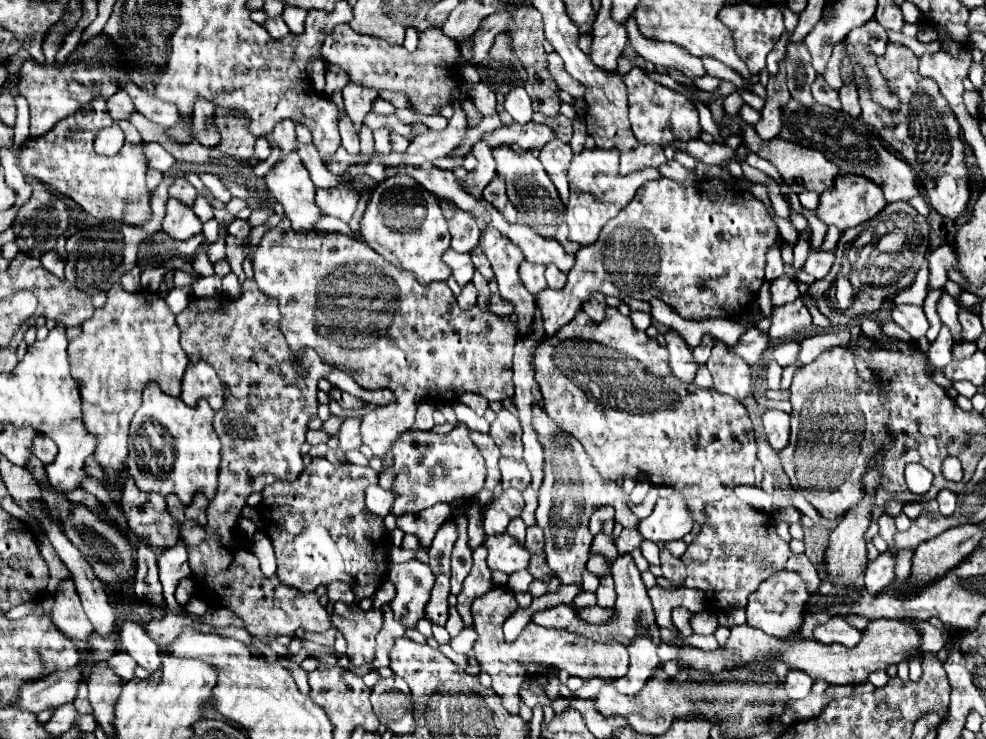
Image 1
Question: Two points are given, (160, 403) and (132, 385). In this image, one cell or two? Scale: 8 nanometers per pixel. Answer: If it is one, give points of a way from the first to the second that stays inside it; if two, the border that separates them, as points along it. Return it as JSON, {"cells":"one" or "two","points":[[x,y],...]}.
{"cells":"two","points":[[126,470],[126,460],[129,456],[129,427],[134,414],[140,409],[144,388],[148,384],[156,383],[165,393],[173,397],[179,397]]}

